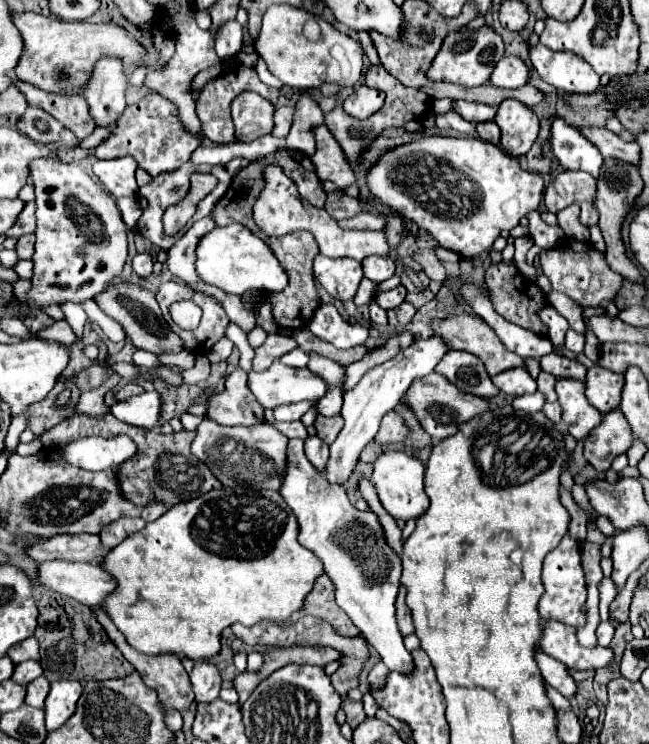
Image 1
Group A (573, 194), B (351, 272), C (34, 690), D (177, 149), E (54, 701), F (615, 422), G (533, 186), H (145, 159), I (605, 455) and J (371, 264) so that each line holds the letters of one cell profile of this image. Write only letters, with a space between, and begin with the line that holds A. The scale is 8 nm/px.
A
B
C
D H
E
F I
G
J

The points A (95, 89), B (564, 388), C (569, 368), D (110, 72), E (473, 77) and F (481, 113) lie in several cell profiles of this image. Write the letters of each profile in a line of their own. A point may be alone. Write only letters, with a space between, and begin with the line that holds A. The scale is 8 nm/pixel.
A D
B
C
E
F

